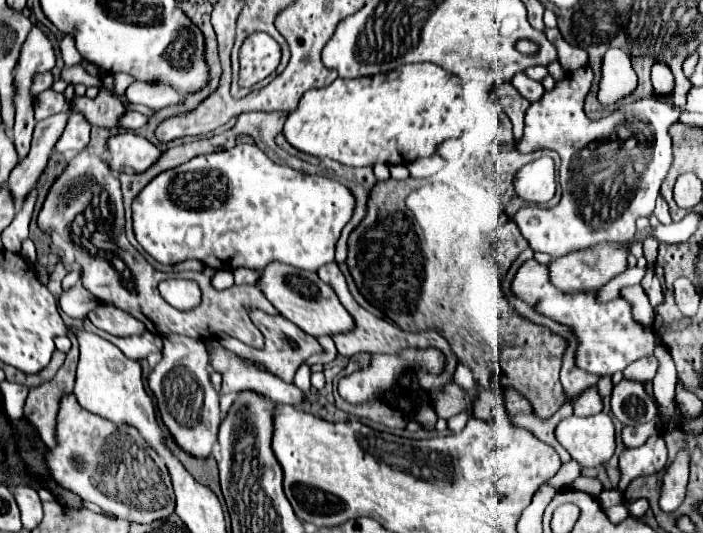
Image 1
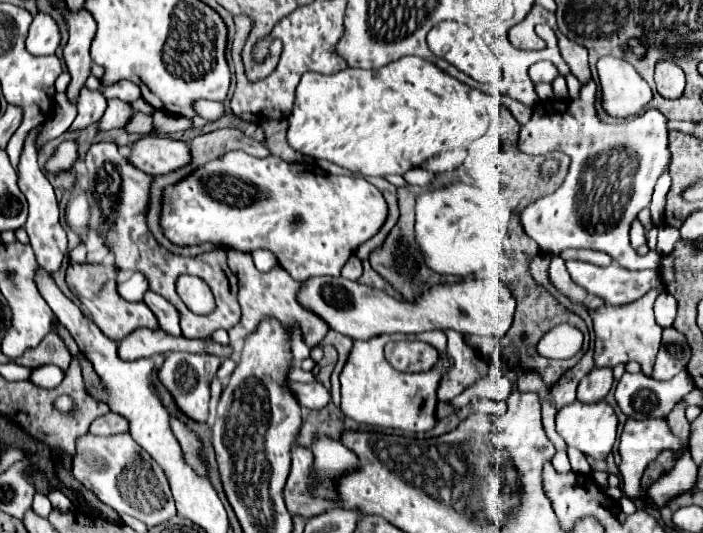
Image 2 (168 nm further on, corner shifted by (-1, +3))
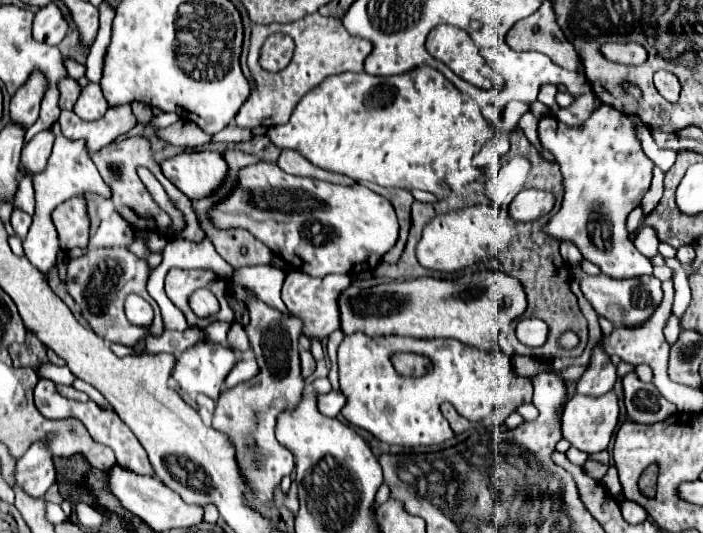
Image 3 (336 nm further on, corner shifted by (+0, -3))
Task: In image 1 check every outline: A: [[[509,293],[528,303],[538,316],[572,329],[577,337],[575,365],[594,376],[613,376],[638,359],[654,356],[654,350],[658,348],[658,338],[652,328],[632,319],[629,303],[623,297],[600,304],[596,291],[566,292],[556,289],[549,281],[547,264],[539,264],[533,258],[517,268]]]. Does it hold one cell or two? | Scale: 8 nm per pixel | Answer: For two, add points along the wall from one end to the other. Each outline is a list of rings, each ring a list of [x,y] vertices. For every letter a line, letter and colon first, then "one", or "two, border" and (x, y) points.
A: one

